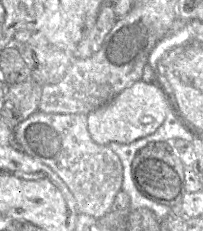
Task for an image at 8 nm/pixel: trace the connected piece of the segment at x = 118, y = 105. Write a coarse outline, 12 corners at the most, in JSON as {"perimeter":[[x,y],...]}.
{"perimeter":[[139,80],[87,114],[99,145],[154,133],[167,107]]}

